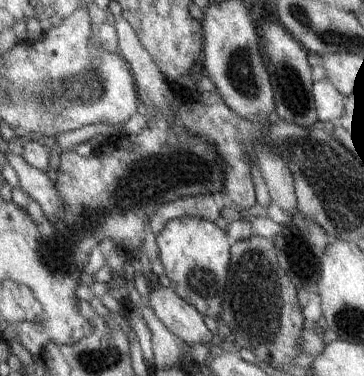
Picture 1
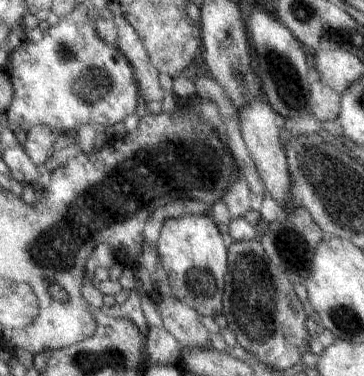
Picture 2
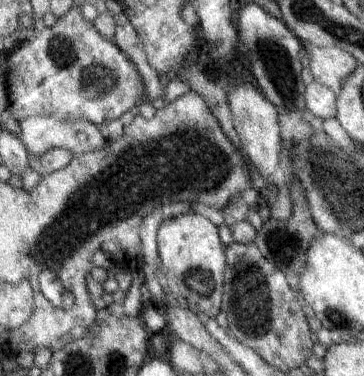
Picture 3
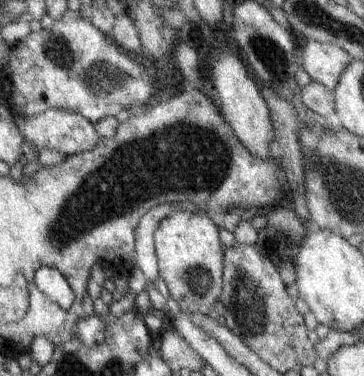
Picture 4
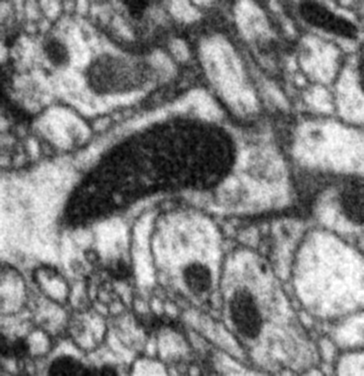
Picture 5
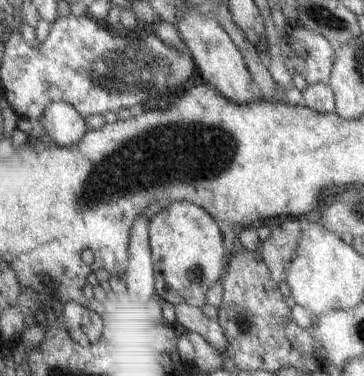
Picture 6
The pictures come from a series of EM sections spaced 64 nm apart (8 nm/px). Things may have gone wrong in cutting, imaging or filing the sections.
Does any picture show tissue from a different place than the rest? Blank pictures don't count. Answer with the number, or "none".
none

